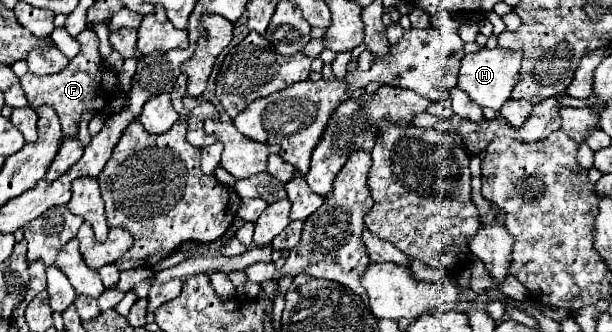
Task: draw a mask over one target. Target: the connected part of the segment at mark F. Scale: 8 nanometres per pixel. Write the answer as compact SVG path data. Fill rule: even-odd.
M88 27L80 35L76 35L74 39L80 43L80 51L76 57L70 59L70 63L60 73L54 73L54 75L26 73L20 77L28 105L32 109L48 105L56 111L56 115L60 117L60 127L62 127L64 139L74 137L78 133L78 123L80 123L84 113L90 113L90 115L102 113L108 107L110 97L114 95L114 91L120 85L118 77L106 69L100 53L98 53L98 37L96 37L94 29ZM106 75L110 77L108 81L106 81Z

